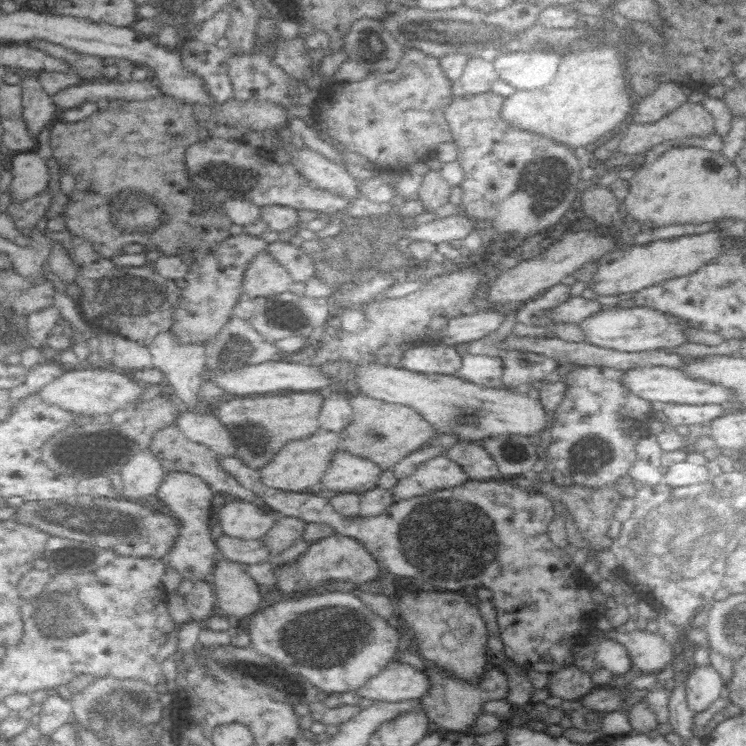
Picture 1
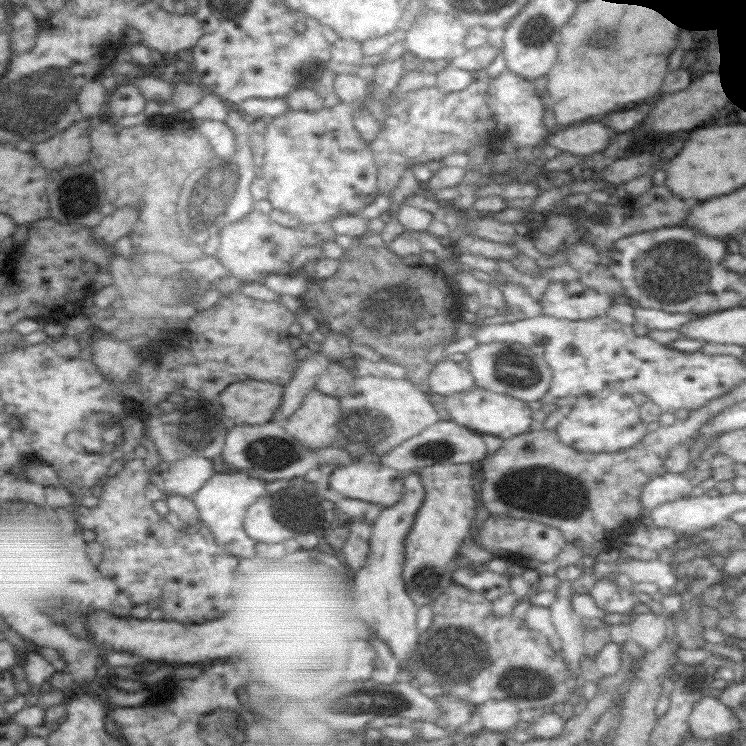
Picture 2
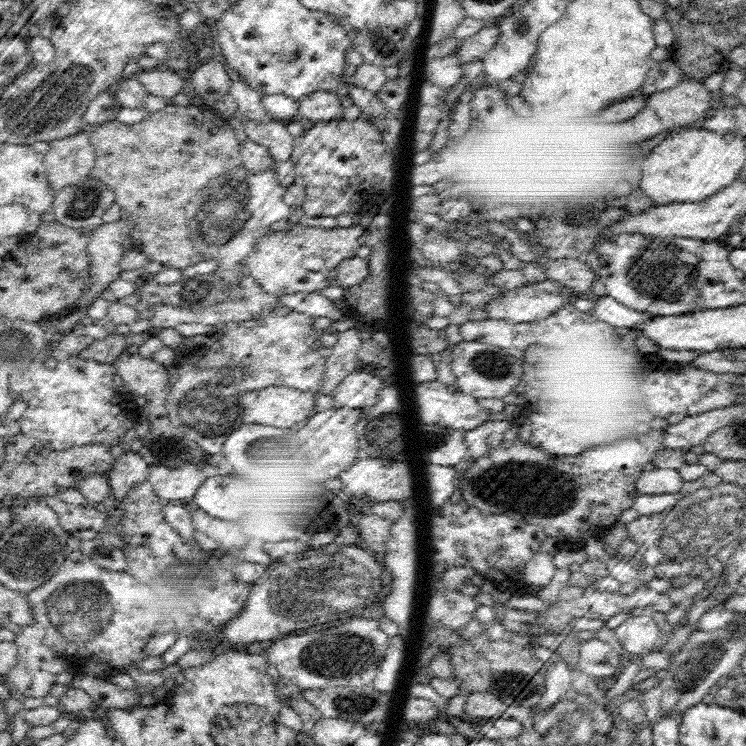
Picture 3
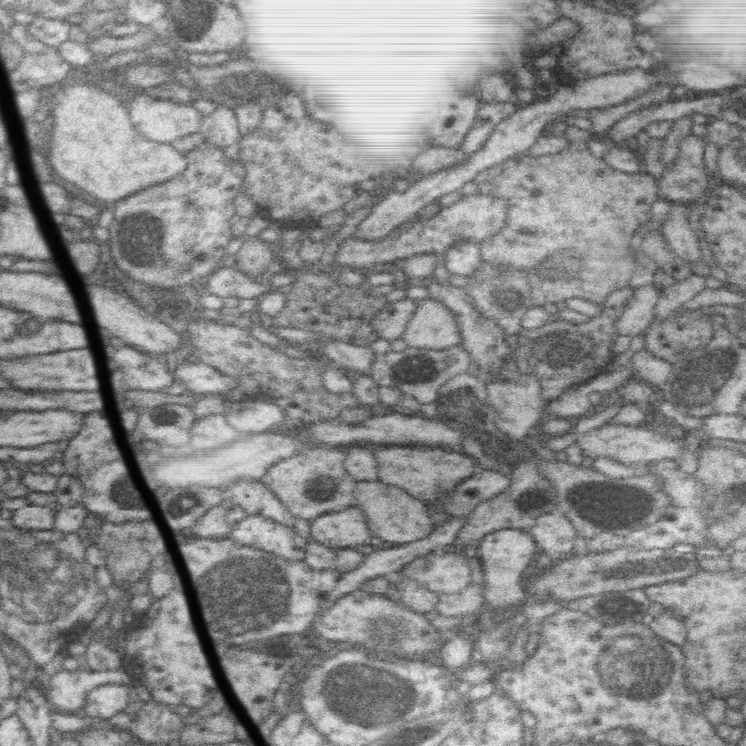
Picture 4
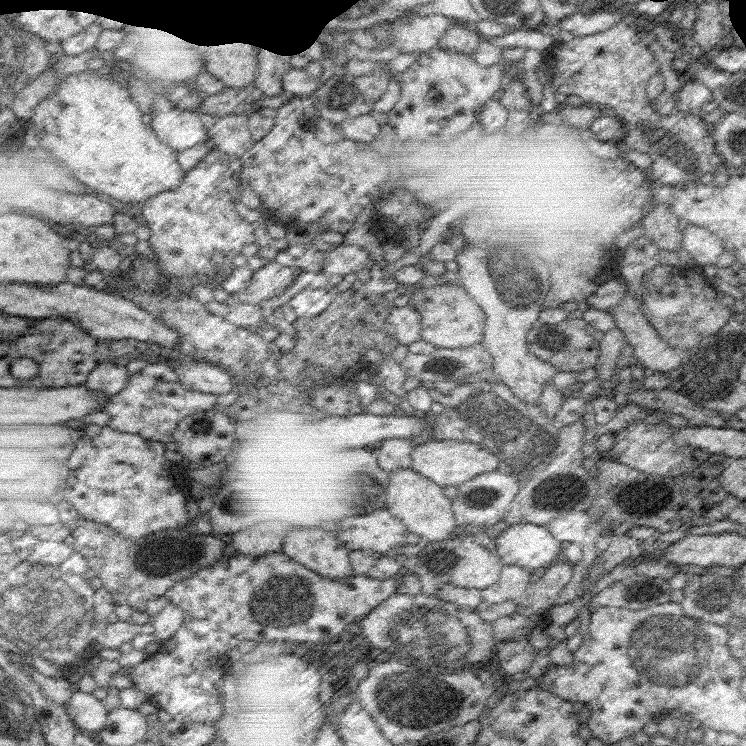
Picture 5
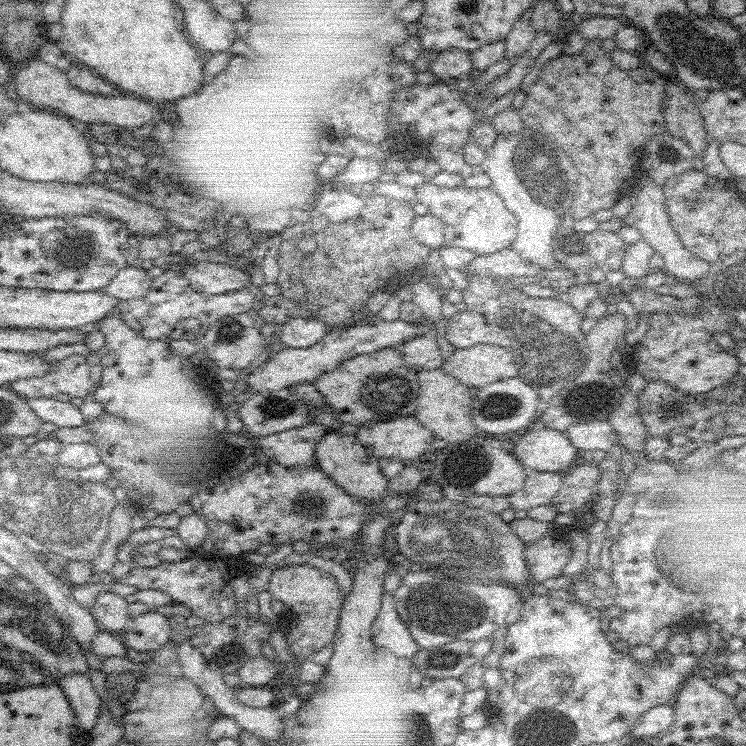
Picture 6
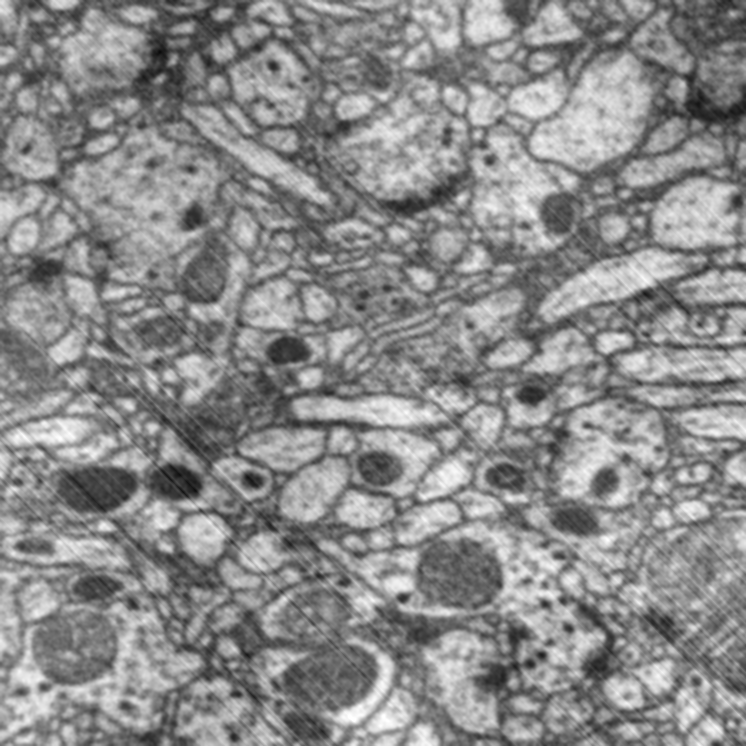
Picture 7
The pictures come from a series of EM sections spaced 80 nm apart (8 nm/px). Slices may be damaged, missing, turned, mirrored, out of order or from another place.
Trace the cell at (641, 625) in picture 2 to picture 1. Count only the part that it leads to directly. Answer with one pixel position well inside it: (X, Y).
(649, 653)

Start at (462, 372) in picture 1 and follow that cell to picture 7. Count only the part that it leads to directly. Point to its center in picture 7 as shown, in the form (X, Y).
(485, 422)

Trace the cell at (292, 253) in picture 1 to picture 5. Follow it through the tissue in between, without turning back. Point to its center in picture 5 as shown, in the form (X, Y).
(402, 324)

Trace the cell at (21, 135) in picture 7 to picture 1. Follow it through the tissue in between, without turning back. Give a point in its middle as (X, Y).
(16, 139)

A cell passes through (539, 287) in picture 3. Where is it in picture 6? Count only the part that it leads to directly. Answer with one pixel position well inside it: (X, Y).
(208, 278)

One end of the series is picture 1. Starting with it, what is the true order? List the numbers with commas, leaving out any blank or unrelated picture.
1, 4, 7, 5, 6, 3, 2

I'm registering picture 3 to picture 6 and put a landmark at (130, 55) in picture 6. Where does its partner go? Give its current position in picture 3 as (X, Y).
(586, 81)

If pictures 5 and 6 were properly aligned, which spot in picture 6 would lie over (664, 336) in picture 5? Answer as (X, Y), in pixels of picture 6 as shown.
(692, 245)

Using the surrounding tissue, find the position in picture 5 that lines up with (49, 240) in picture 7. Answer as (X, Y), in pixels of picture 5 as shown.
(672, 244)

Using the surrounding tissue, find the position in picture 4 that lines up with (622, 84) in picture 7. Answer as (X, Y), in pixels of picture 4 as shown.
(74, 107)

